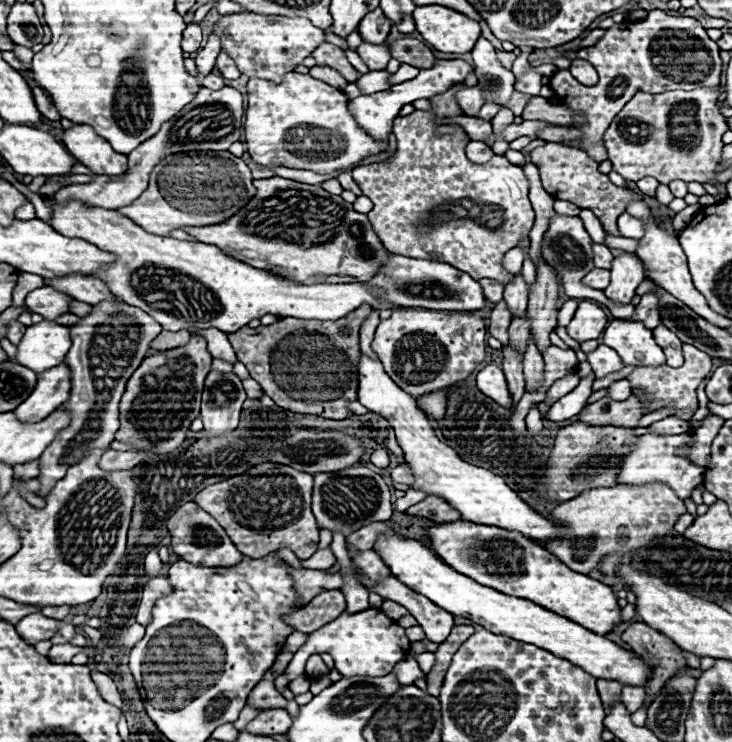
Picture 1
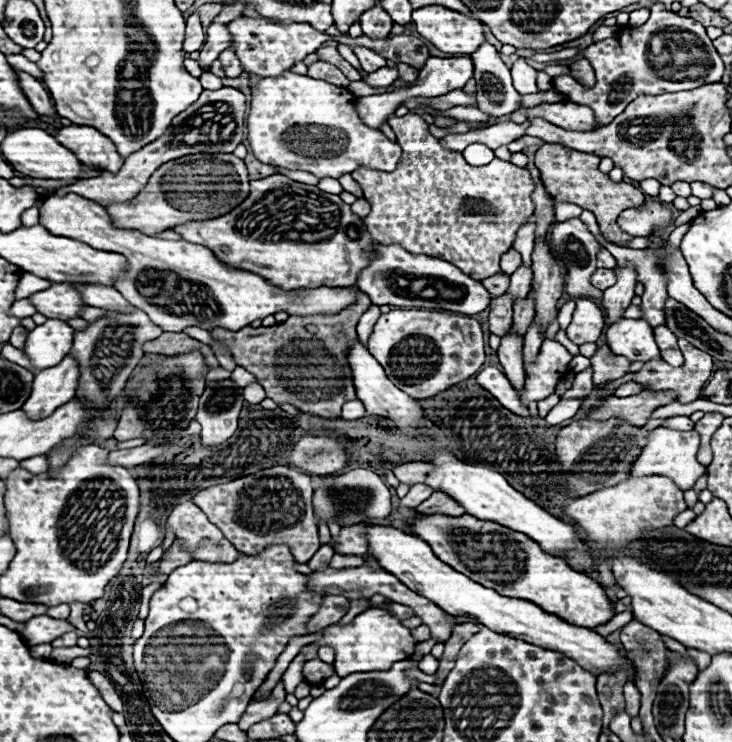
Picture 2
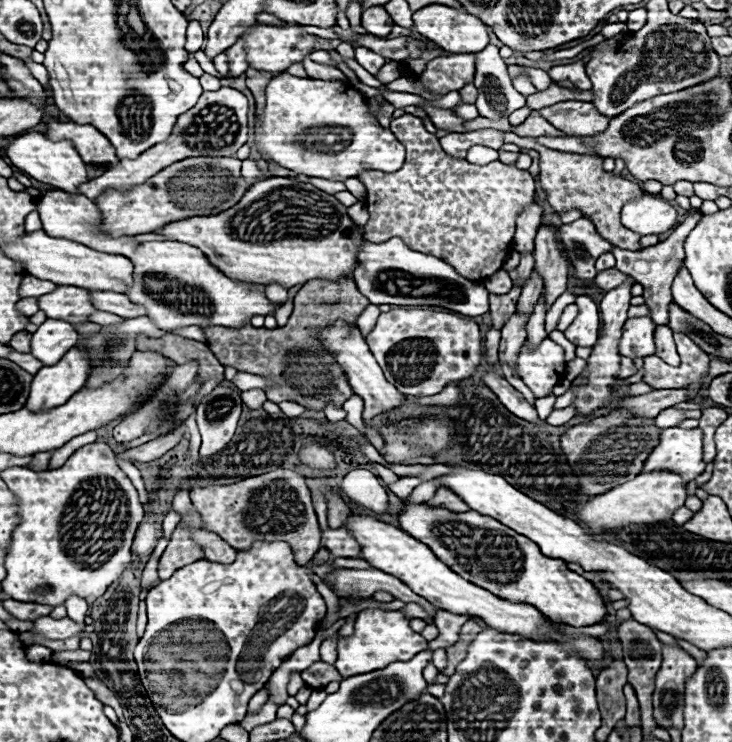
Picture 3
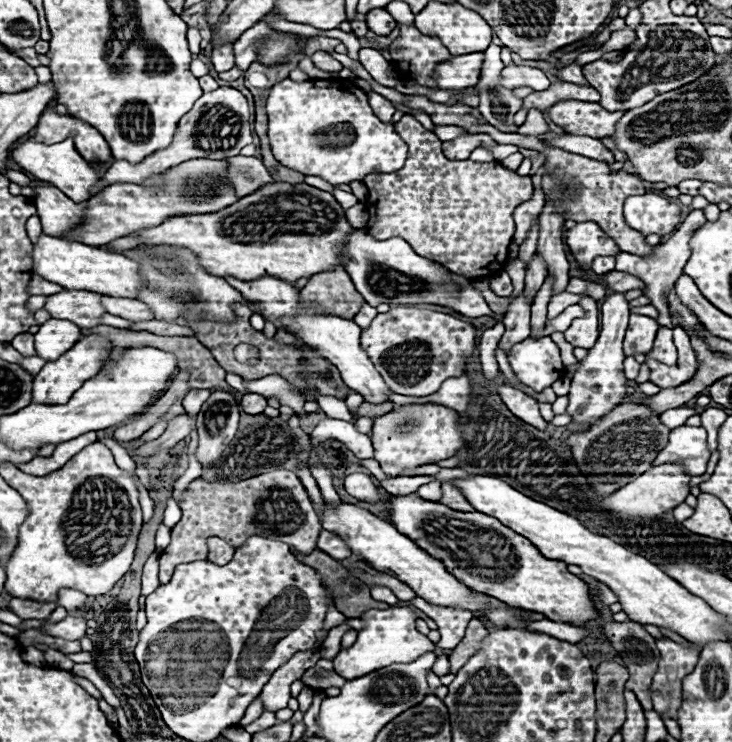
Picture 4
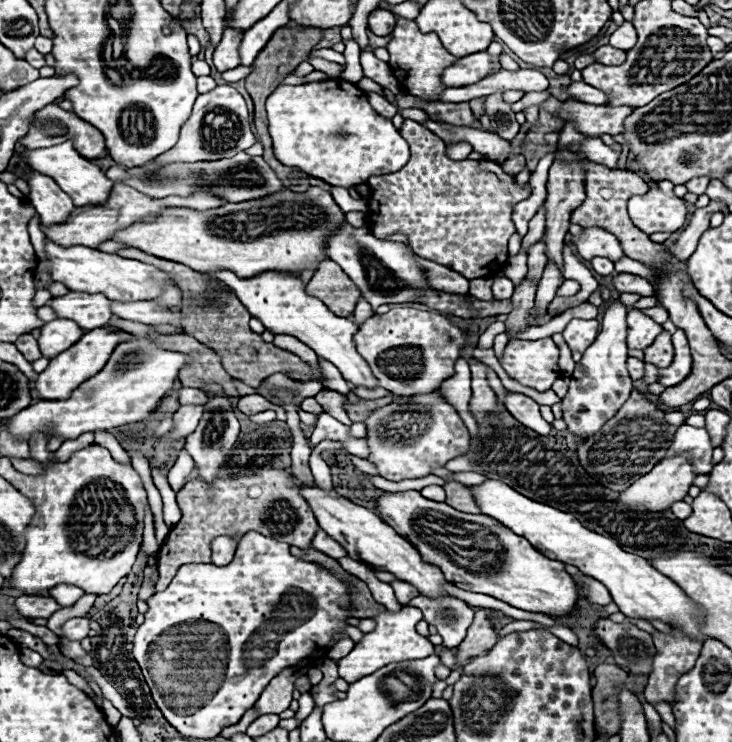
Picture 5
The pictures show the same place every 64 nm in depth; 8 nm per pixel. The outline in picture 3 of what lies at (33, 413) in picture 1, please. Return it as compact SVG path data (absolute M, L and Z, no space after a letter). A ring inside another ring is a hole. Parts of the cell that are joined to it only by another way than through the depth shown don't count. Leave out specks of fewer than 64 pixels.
M74 346L62 356L58 364L44 366L38 370L36 378L32 380L26 408L48 410L60 406L62 402L68 402L68 398L84 386L86 378L90 376L90 370L90 352Z

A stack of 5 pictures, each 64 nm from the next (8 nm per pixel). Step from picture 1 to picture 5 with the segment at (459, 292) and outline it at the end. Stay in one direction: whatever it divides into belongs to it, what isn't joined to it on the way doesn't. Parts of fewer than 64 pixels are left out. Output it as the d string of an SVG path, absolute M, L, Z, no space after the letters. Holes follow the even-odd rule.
M346 220L330 238L326 238L326 254L330 260L338 262L344 272L354 280L360 292L376 310L382 304L400 304L414 300L420 290L432 288L424 276L424 270L416 268L414 258L406 252L404 244L378 240L370 234L368 228L354 228Z

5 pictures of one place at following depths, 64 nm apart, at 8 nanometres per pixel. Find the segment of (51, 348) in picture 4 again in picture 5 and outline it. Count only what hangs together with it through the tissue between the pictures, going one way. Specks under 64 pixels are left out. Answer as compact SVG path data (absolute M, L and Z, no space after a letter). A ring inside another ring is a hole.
M58 318L48 322L42 330L40 330L40 338L38 338L38 346L42 350L42 354L46 358L54 358L58 356L62 350L70 348L80 336L82 336L82 328L74 322L74 320L66 320L66 318Z

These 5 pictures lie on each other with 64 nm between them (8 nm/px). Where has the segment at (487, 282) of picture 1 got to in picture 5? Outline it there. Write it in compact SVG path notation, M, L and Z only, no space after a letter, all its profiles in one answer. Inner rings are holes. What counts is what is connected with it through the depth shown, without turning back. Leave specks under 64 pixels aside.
M494 278L492 292L494 292L494 300L508 300L514 292L514 284L508 278Z

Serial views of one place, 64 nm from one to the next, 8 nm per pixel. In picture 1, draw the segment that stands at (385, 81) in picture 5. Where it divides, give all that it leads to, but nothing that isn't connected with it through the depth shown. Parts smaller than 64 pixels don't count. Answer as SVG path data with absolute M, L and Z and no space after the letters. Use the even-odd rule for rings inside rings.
M362 42L356 52L360 54L360 58L364 60L364 64L370 68L370 70L384 70L388 60L390 60L390 52L384 44L366 44Z

